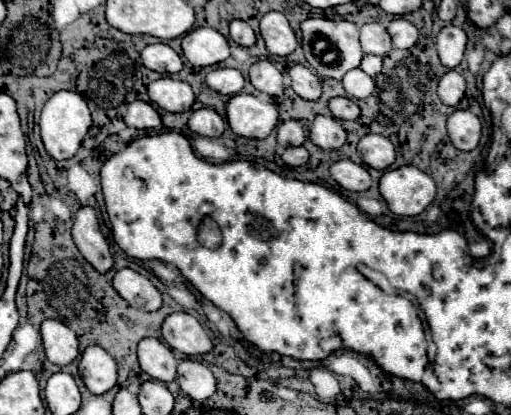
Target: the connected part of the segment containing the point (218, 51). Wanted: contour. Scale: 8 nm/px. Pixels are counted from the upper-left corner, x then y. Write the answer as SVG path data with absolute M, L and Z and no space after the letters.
M197 27L185 33L181 41L181 49L187 61L195 67L217 65L231 55L227 39L211 27Z

